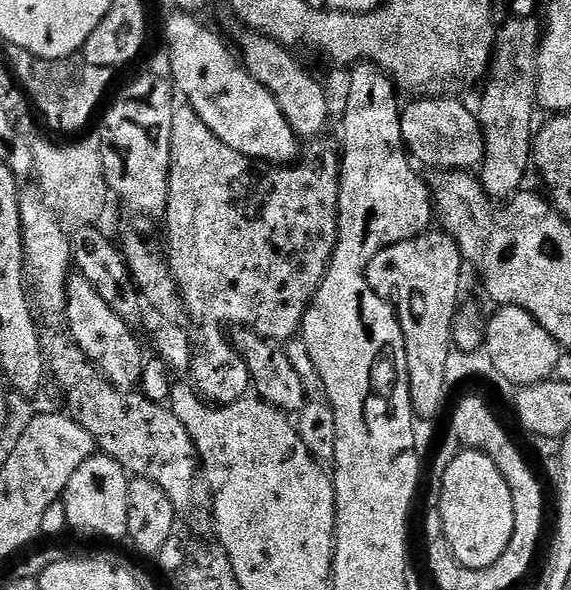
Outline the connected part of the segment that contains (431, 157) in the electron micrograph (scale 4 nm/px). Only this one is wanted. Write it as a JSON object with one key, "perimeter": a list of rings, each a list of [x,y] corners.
{"perimeter":[[[429,96],[410,101],[410,105],[401,110],[401,137],[413,160],[423,168],[432,167],[434,171],[475,170],[482,164],[485,155],[483,131],[477,114],[456,97]]]}

